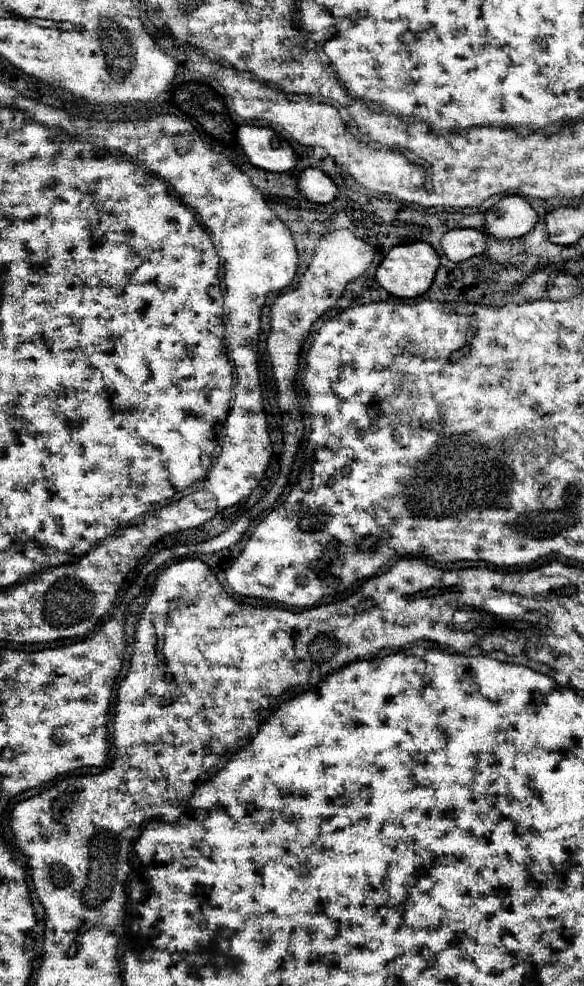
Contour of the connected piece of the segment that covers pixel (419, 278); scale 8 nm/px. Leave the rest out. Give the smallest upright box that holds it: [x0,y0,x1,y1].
[375,242,439,298]

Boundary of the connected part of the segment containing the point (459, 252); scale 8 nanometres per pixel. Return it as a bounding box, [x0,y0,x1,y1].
[441,228,487,262]

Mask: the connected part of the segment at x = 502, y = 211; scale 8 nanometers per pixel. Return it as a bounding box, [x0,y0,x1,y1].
[485,196,537,240]

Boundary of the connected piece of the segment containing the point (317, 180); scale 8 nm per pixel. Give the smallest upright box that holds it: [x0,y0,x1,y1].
[299,168,337,204]

